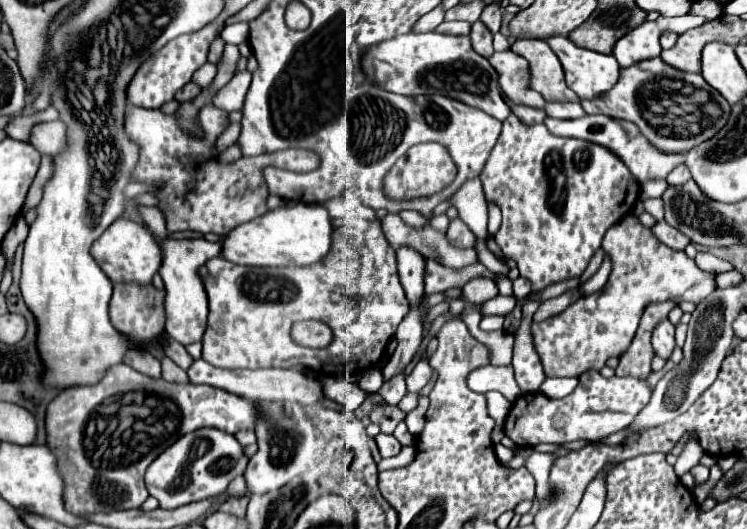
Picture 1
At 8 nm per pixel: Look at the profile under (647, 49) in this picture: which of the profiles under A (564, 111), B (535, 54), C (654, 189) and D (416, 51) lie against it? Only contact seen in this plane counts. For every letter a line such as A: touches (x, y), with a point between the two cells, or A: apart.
A: apart
B: apart
C: apart
D: apart

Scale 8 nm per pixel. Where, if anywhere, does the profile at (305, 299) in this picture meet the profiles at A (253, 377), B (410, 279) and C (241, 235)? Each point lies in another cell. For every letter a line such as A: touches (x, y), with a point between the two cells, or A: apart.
A: touches (239, 368)
B: touches (399, 278)
C: touches (279, 266)

